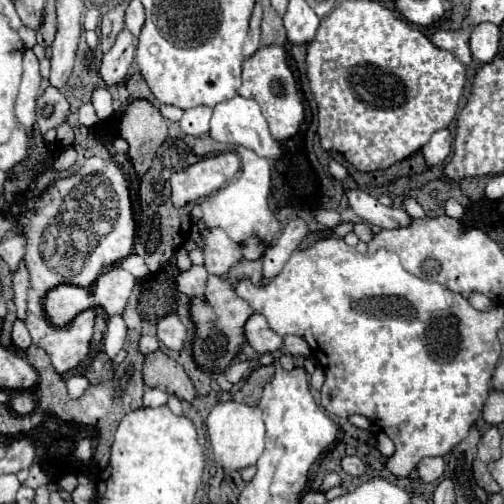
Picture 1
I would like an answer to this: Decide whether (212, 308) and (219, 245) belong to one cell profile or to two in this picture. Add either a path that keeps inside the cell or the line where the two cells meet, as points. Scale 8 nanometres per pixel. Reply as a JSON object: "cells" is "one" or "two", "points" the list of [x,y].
{"cells":"two","points":[[209,275],[218,276],[218,278],[221,279],[229,279],[230,270],[234,266],[236,266],[236,264],[242,262],[243,259]]}

